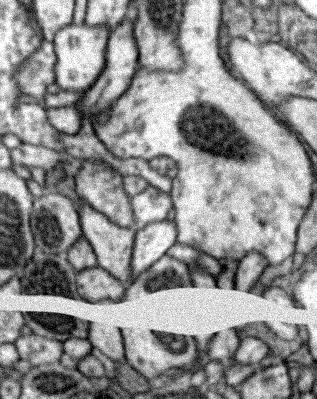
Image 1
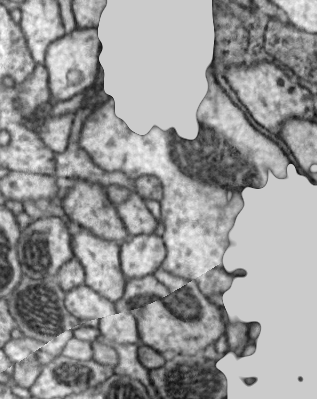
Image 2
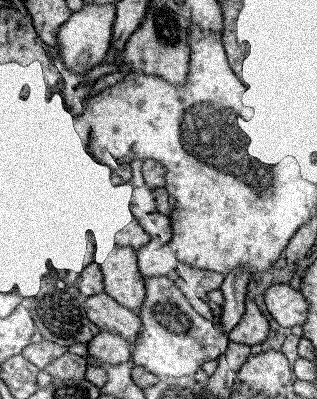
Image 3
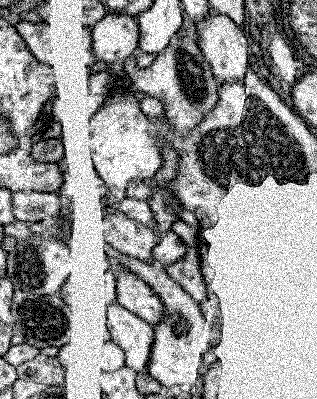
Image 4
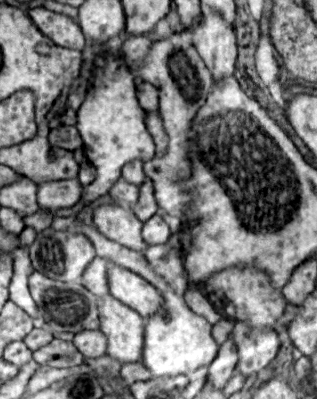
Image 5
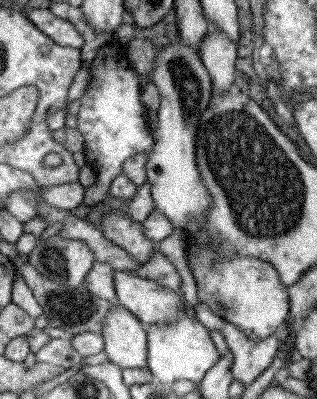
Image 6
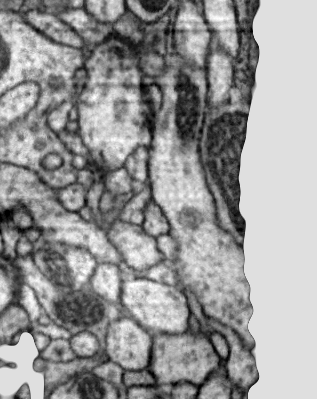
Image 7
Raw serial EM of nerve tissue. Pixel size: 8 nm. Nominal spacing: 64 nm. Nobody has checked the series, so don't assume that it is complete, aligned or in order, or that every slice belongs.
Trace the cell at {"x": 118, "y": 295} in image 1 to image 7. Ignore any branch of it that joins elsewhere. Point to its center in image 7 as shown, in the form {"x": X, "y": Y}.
{"x": 129, "y": 346}

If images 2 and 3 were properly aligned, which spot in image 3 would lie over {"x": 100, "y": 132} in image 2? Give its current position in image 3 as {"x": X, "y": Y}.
{"x": 106, "y": 114}

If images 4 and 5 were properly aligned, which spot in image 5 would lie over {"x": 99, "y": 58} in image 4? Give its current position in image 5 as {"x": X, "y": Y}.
{"x": 84, "y": 44}

